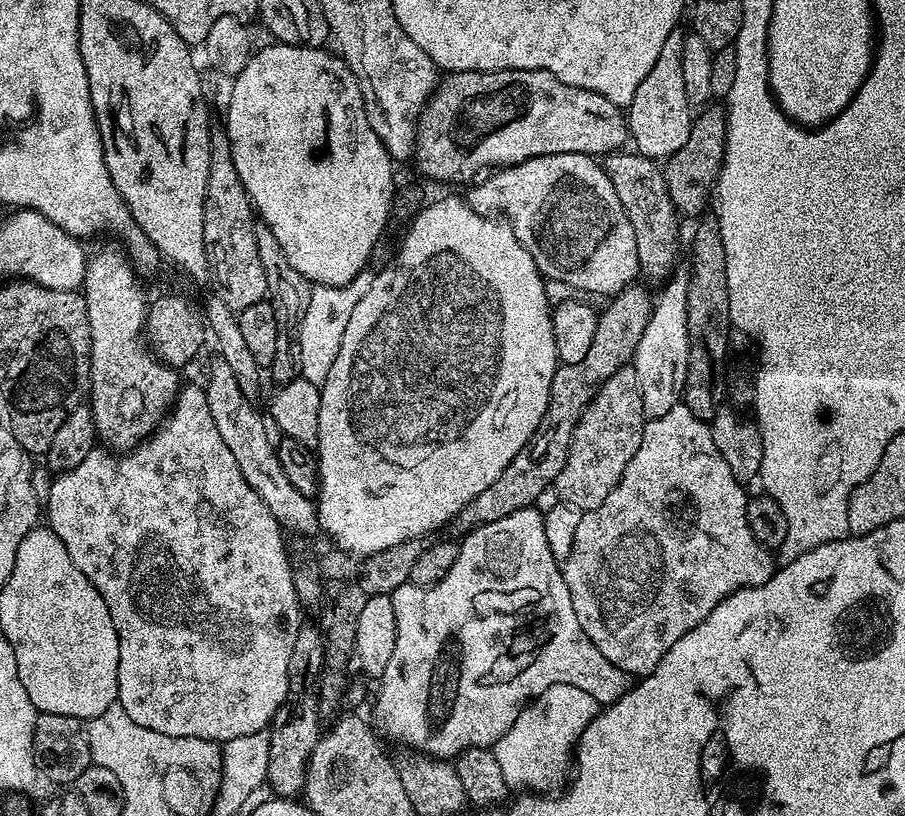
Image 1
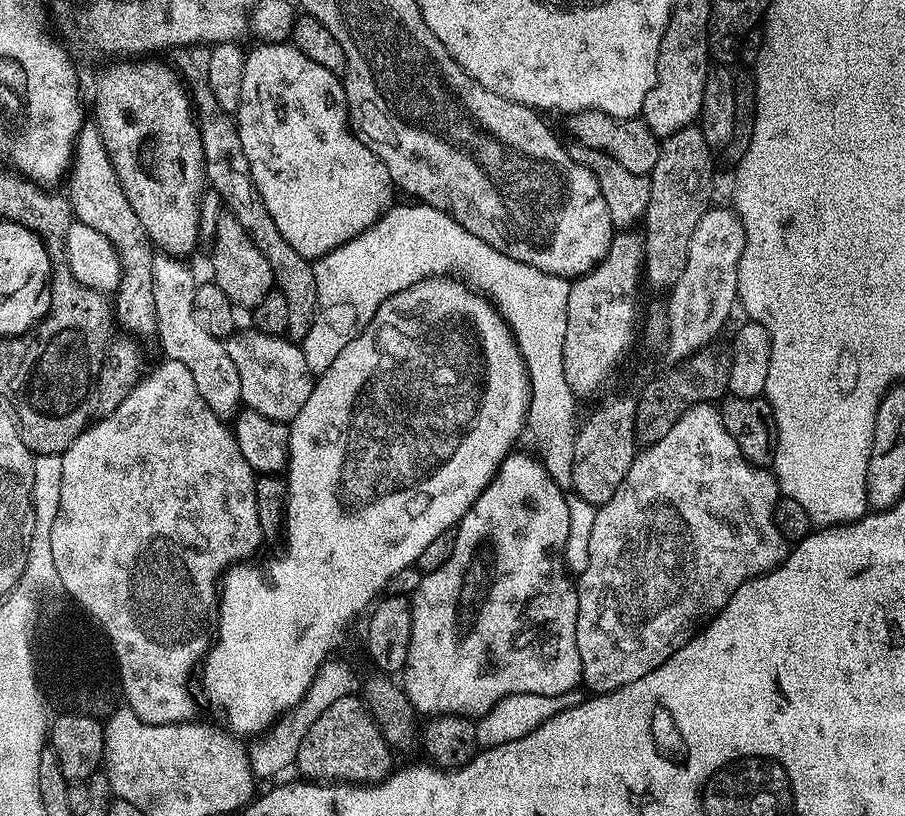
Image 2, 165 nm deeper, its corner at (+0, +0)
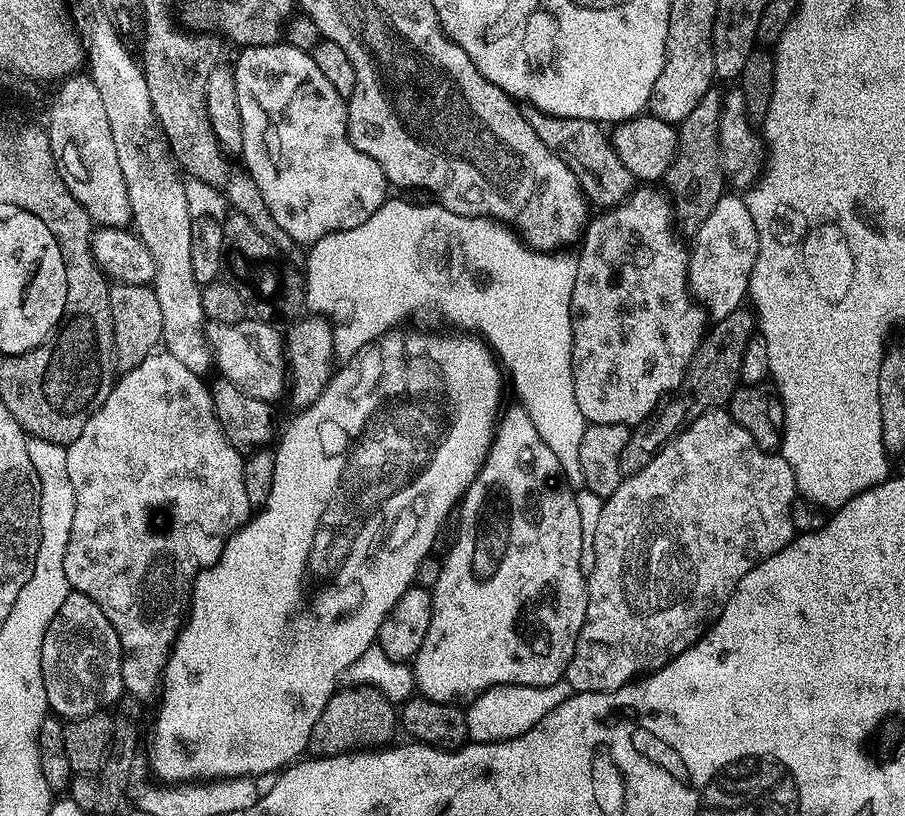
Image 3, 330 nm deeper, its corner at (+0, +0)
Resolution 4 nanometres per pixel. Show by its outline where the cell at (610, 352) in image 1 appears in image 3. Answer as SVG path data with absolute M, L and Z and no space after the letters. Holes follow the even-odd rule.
M713 86L710 90L706 90L706 94L702 94L698 106L694 106L694 110L690 110L690 114L686 114L686 118L678 126L678 151L676 161L670 166L666 177L666 185L668 184L666 192L673 204L675 215L679 219L680 216L684 219L684 224L689 230L695 230L702 222L706 222L706 214L714 210L714 206L726 192L726 177L720 150L720 115L725 103L726 97L719 92L719 87Z

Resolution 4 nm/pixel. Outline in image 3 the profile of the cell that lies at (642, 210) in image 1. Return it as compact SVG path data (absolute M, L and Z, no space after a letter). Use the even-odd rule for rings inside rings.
M525 103L520 113L530 126L534 126L534 134L546 142L546 146L578 178L580 189L584 191L585 197L597 209L612 208L621 204L629 194L634 191L634 181L630 170L622 166L622 158L612 148L612 141L607 131L603 132L601 125L595 120L586 118L566 118L565 116L552 116L549 112L543 112L541 108L535 108L533 104Z

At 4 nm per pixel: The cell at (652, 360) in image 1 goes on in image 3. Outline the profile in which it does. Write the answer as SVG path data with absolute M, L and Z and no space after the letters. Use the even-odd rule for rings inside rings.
M731 194L721 196L720 200L706 214L706 222L695 229L696 241L690 244L688 257L688 286L692 294L702 301L713 321L726 318L735 308L741 307L748 296L750 278L754 270L754 262L758 258L758 230L754 226L754 218L750 218L750 210L743 199Z

